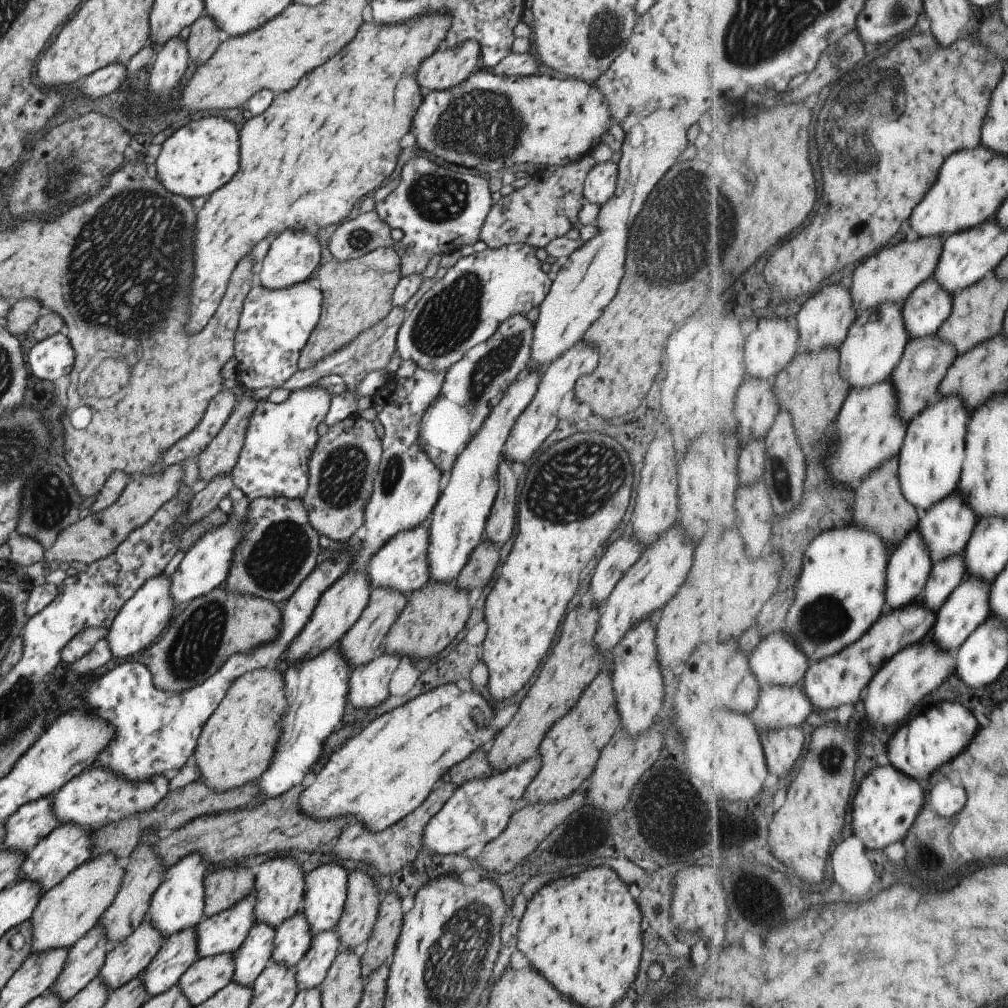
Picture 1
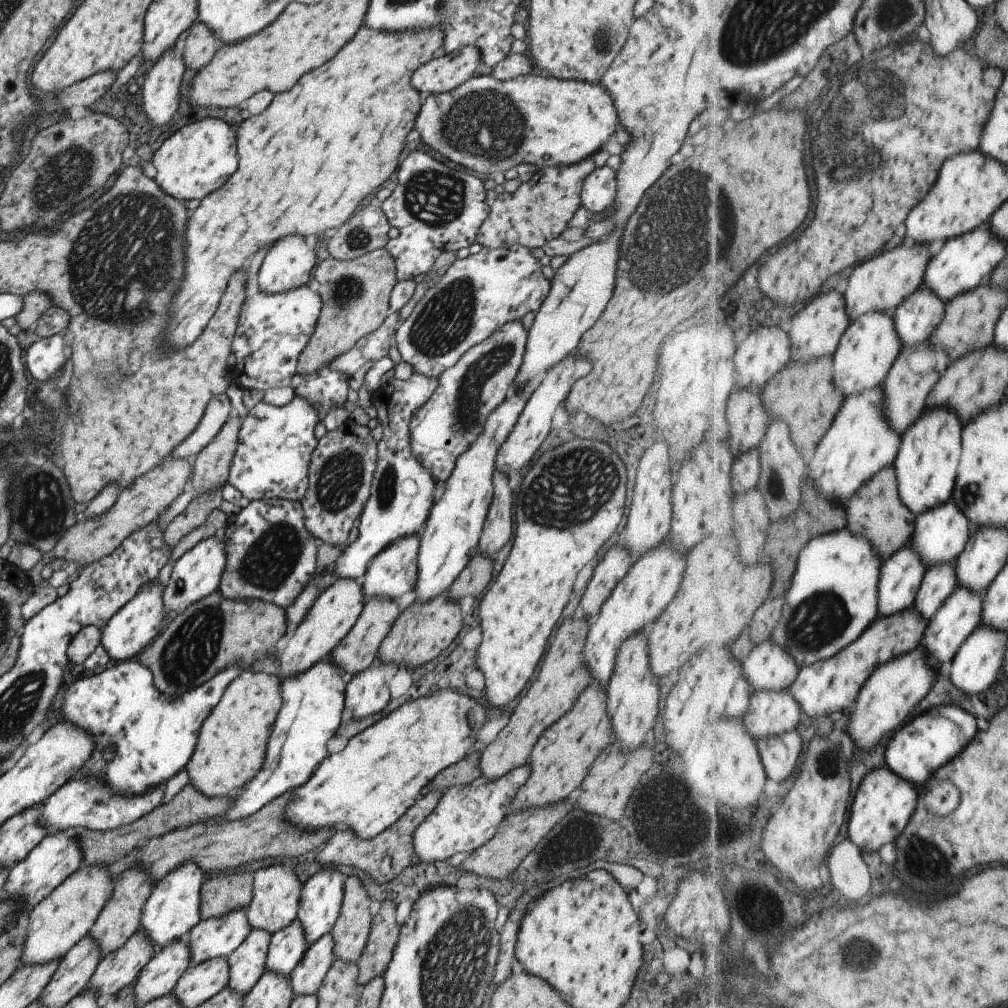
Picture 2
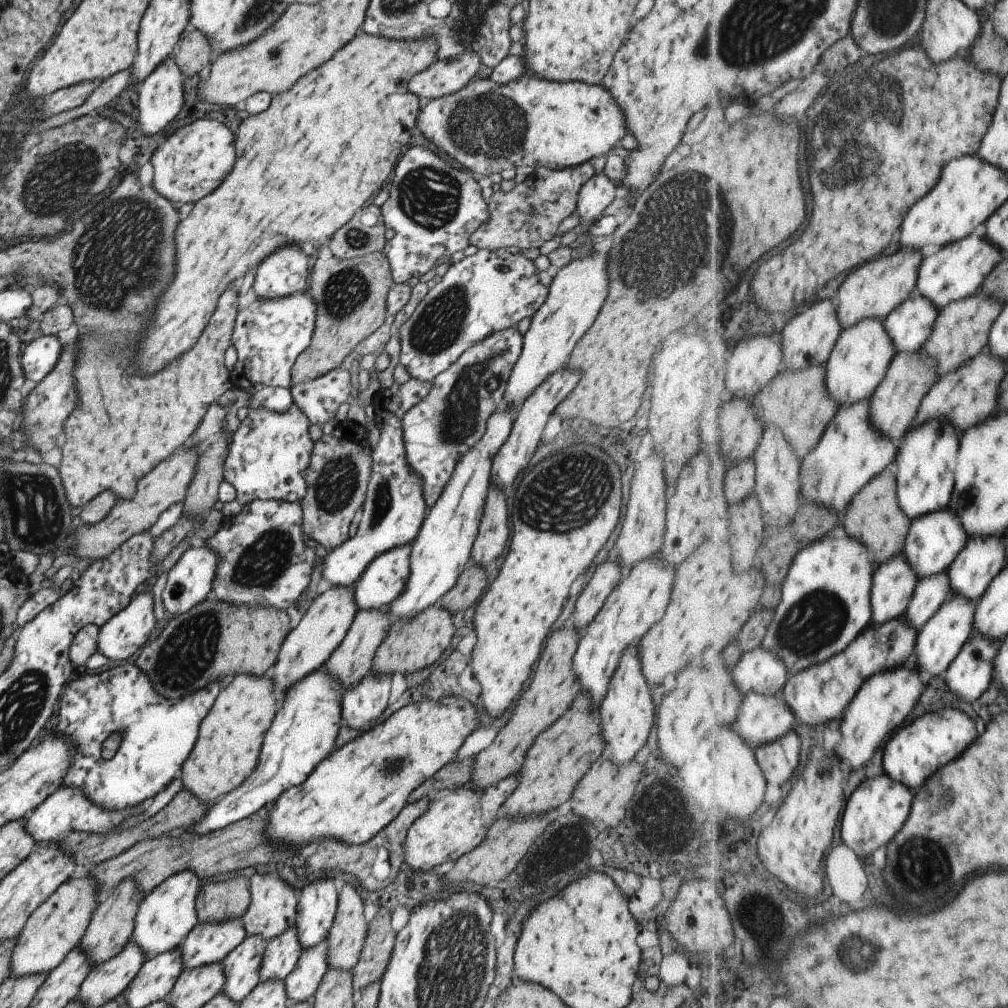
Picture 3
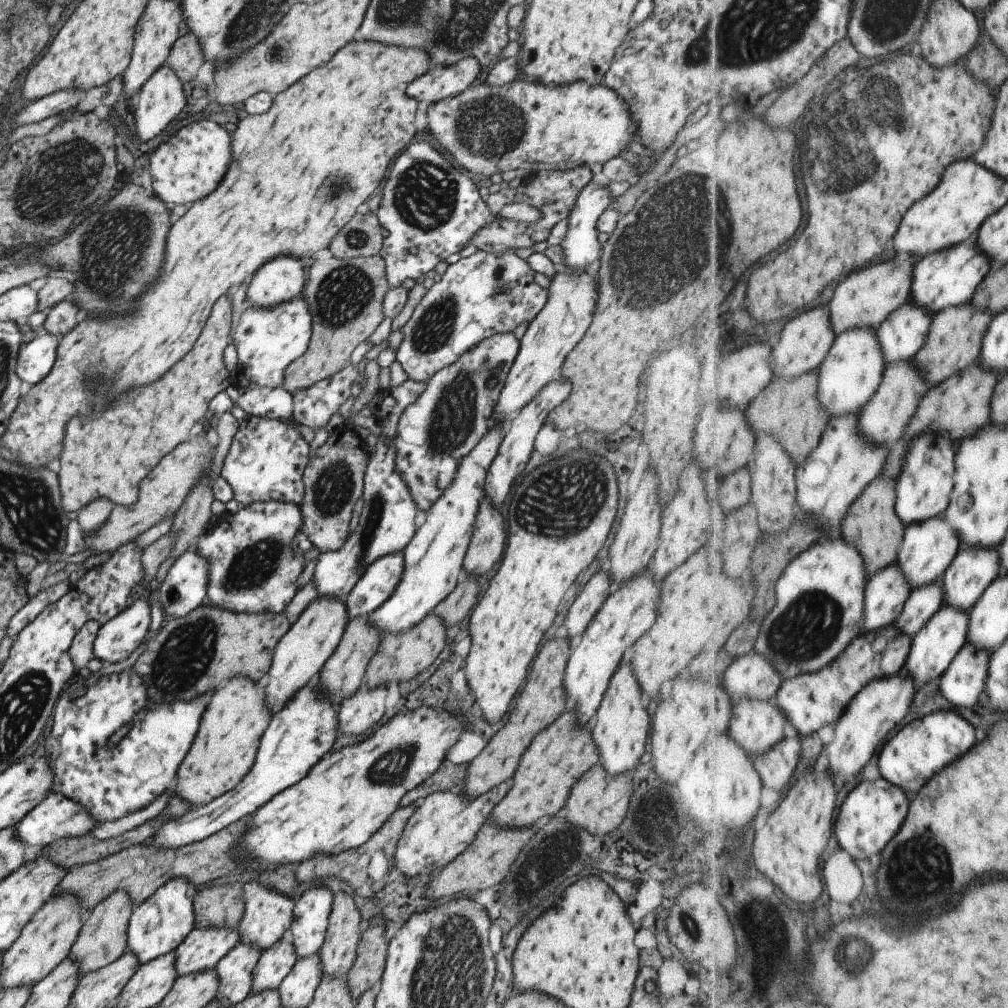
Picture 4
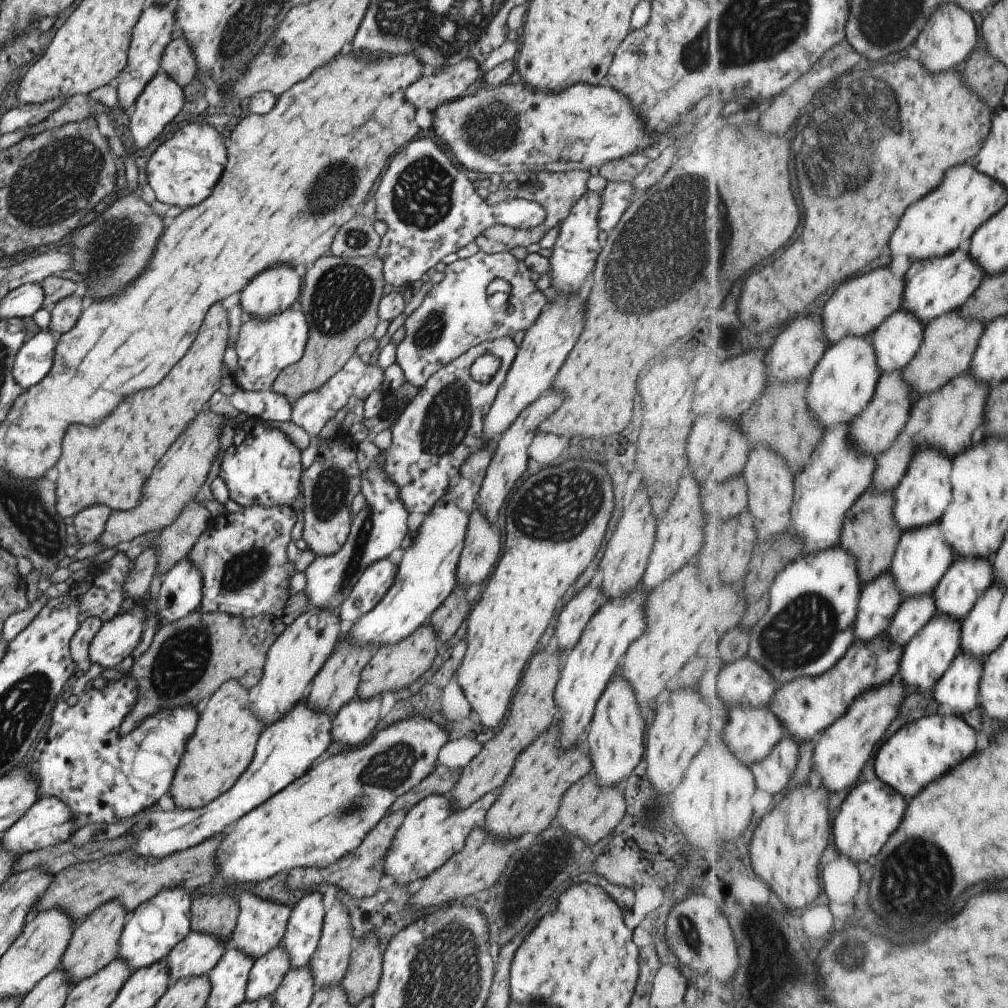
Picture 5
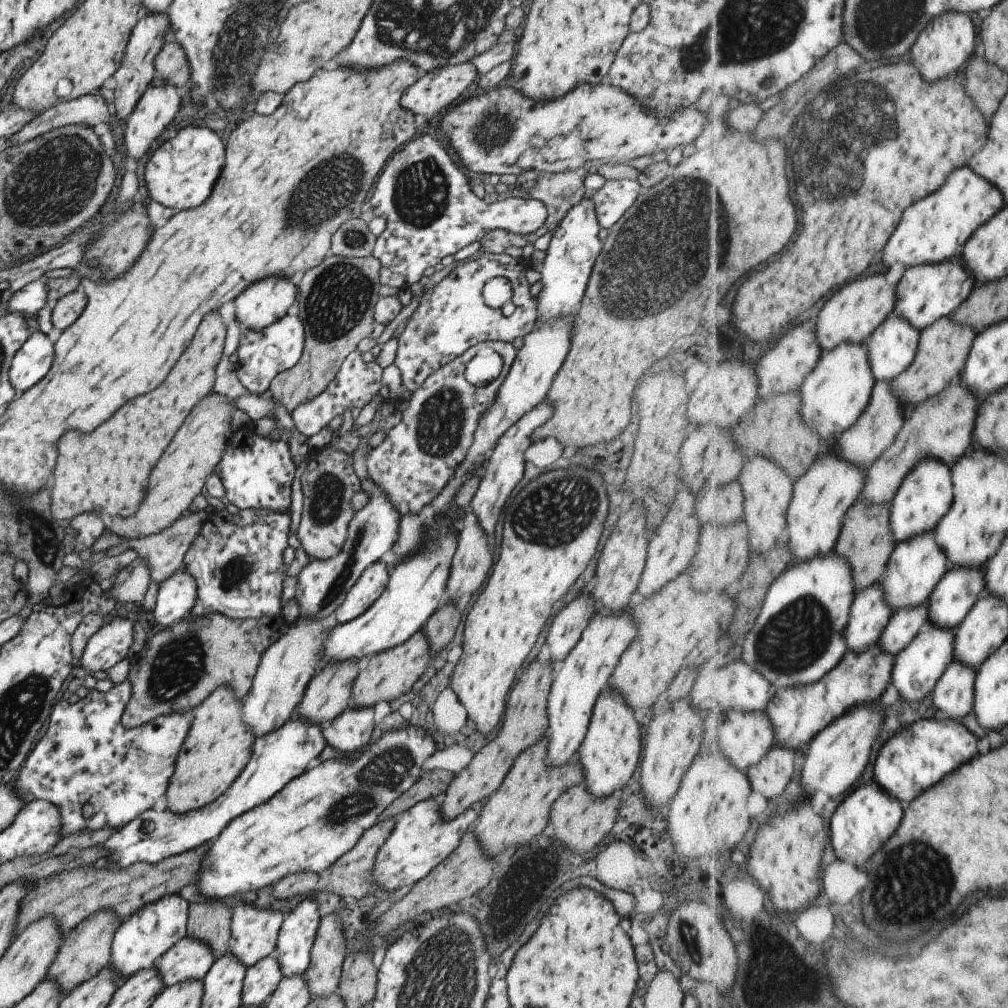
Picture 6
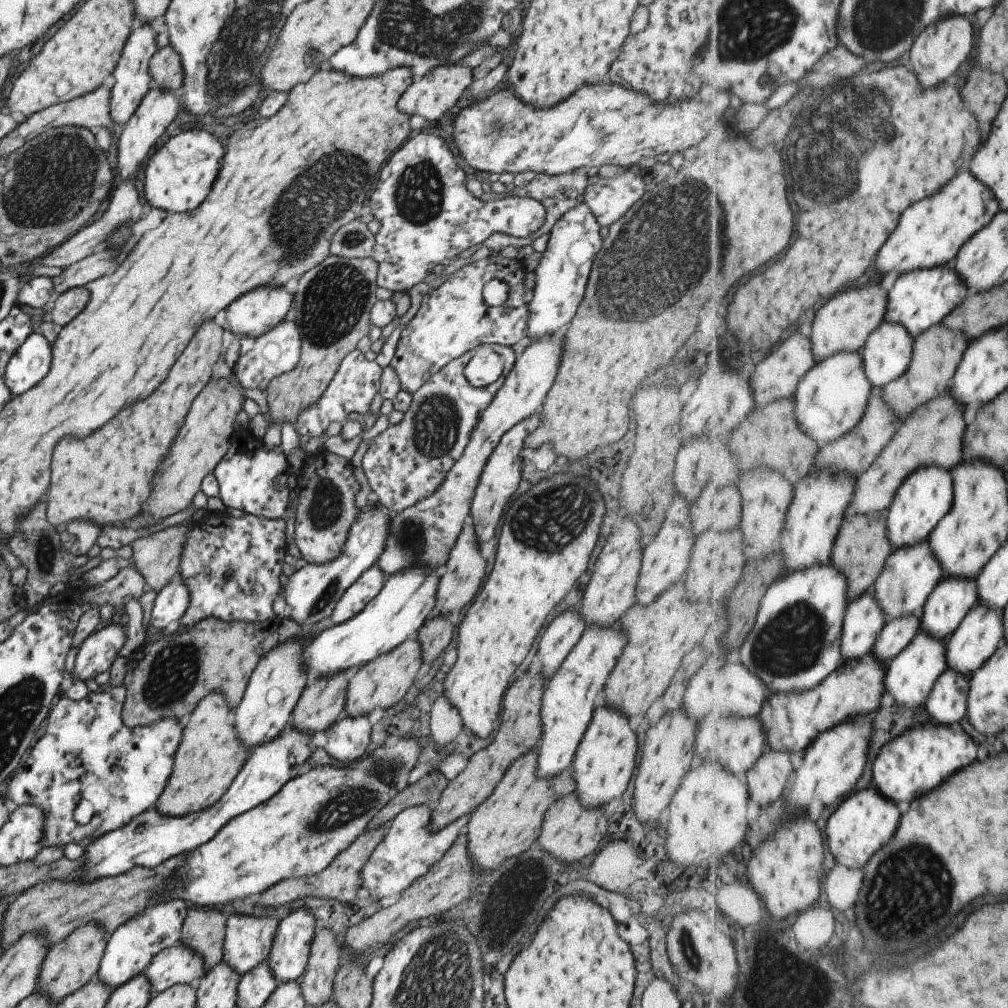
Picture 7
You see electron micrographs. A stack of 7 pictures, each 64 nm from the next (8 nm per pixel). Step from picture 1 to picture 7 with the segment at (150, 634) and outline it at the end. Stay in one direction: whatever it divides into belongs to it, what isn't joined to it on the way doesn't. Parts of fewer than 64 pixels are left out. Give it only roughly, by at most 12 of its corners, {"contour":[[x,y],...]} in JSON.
{"contour":[[123,622],[101,624],[81,644],[72,676],[95,678],[125,644]]}

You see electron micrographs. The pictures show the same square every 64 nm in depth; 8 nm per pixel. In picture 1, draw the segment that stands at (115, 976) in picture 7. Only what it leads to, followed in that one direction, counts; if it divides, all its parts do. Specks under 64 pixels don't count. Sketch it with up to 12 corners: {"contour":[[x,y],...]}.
{"contour":[[197,852],[165,868],[145,916],[163,936],[203,919]]}

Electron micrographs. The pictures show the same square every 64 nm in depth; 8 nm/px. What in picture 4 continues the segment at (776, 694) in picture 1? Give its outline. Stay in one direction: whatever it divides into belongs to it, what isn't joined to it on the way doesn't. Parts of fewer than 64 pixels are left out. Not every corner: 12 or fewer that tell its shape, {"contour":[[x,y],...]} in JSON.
{"contour":[[775,698],[735,702],[726,730],[751,758],[780,743],[790,720]]}

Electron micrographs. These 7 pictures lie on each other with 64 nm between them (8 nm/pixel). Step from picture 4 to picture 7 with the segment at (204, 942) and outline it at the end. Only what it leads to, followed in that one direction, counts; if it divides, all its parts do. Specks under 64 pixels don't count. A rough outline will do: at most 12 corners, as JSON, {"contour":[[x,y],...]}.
{"contour":[[177,942],[153,956],[143,974],[151,994],[196,983],[204,960]]}

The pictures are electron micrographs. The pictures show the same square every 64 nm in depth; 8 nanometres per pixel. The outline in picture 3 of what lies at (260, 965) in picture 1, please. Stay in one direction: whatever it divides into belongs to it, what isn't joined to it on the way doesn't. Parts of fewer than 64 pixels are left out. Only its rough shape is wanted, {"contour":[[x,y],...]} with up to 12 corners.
{"contour":[[247,935],[220,962],[238,1003],[258,983],[266,942]]}

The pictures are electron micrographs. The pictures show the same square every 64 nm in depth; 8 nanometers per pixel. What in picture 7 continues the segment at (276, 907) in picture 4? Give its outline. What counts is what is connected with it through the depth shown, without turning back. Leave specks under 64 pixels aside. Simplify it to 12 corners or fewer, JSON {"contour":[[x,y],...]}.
{"contour":[[226,918],[222,960],[240,976],[268,958],[277,919]]}

